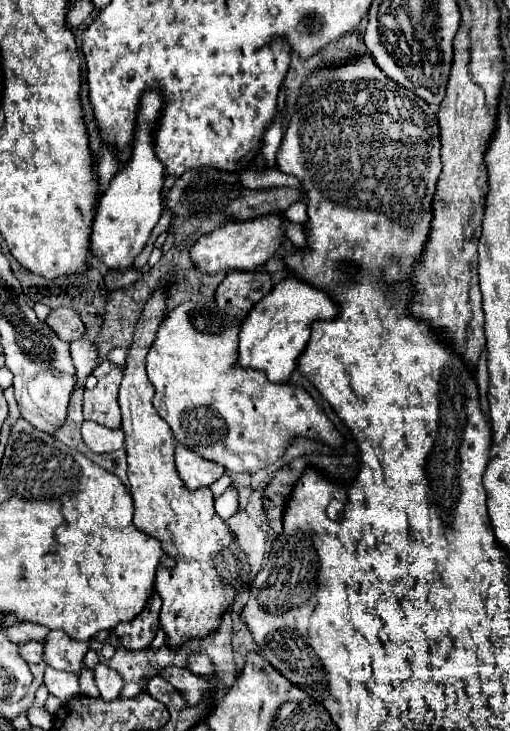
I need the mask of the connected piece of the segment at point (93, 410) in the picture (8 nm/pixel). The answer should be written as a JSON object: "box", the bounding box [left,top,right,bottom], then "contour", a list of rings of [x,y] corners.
{"box":[83,360,122,429],"contour":[[[108,360],[99,364],[93,371],[97,378],[97,385],[93,389],[85,389],[83,393],[83,418],[103,424],[107,428],[119,429],[121,427],[121,411],[118,404],[119,386],[122,380],[122,370],[111,364]]]}

